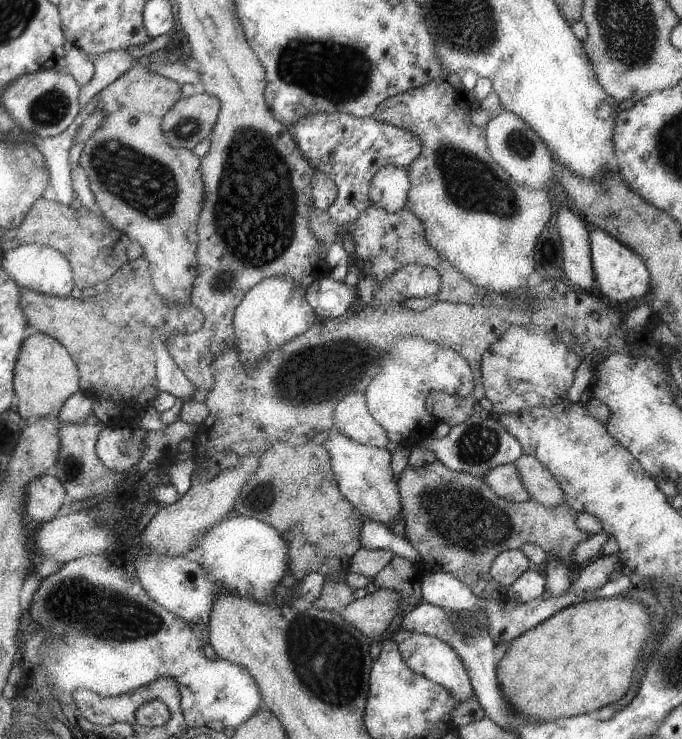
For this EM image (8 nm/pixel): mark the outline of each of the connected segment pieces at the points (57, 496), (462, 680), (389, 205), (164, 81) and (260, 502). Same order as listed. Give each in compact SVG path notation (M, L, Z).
M50 472L27 484L25 494L27 516L44 523L56 515L63 502L64 490L61 480Z
M397 629L392 640L398 644L402 659L413 672L427 677L435 684L443 685L443 688L446 688L459 702L474 695L466 667L462 664L458 653L447 643L431 635L414 633L403 629Z
M387 165L370 179L370 204L385 212L396 213L405 204L409 187L405 168Z
M133 65L100 90L95 109L104 114L104 119L84 142L78 158L93 194L94 207L111 223L115 232L123 234L123 239L135 241L141 246L142 257L149 262L155 292L169 306L190 303L190 290L194 276L198 274L197 222L204 191L200 158L189 149L173 148L167 144L162 133L161 124L166 112L183 98L181 88L169 78L149 73L146 65Z
M310 441L296 447L275 442L258 459L257 470L242 484L241 494L234 500L236 514L263 521L278 529L289 546L289 571L296 577L303 577L308 572L318 572L324 578L340 571L347 573L349 559L361 546L359 538L364 518L338 488L329 450L323 444L315 445Z

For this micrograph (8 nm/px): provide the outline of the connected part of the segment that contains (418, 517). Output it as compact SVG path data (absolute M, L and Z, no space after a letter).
M437 460L420 470L404 468L398 479L398 495L406 524L407 540L416 550L417 562L421 567L425 571L449 573L476 597L484 599L505 598L504 586L490 575L490 564L503 551L520 548L525 542L535 543L541 546L547 559L559 559L571 567L576 565L570 558L571 550L588 537L586 532L577 527L577 513L567 503L559 503L549 508L531 498L520 503L508 501L498 497L482 478L448 469Z

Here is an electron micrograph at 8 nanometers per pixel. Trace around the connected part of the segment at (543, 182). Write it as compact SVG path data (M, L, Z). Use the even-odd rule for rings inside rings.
M503 110L486 124L486 145L490 155L515 184L531 191L545 190L554 172L555 160L542 138L515 113Z

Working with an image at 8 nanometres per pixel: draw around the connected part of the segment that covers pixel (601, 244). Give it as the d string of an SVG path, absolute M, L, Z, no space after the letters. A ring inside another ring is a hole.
M589 227L589 237L594 286L599 294L614 302L643 296L647 292L647 280L650 278L647 278L647 270L640 256L603 229Z

